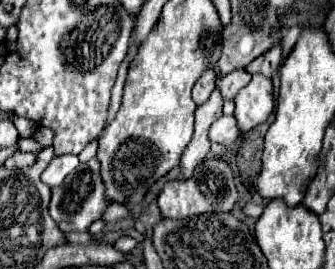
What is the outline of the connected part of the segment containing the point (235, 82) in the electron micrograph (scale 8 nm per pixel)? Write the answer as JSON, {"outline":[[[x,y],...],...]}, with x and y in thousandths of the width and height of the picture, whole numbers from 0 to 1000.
{"outline":[[[699,260],[651,297],[651,327],[669,372],[693,372],[740,305],[746,305],[746,275],[734,260]]]}

